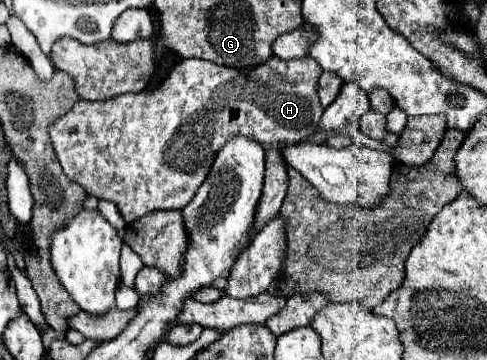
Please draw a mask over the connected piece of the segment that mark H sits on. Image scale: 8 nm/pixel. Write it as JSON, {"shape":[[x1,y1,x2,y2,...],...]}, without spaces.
{"shape":[[273,55,263,65,249,69,233,69,203,59,183,59,157,89,127,93,97,103,77,101,63,117,51,123,49,137,65,175,89,195,113,201,123,221,133,223,151,211,183,209,205,181,215,153,235,133,263,141,265,149,271,145,293,145,313,135,323,115,315,93,321,73,319,65,309,57,283,61]]}

